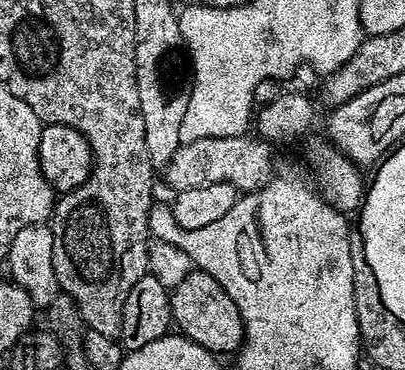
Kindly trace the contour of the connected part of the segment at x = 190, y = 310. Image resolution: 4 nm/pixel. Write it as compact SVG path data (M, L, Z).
M200 270L189 271L187 278L183 278L179 286L172 288L169 301L173 311L173 324L181 327L178 328L180 335L195 341L214 354L222 354L221 352L233 354L240 349L245 338L241 315L235 302L231 302L227 290L223 290L223 286L219 286L219 282L211 278L211 274Z

